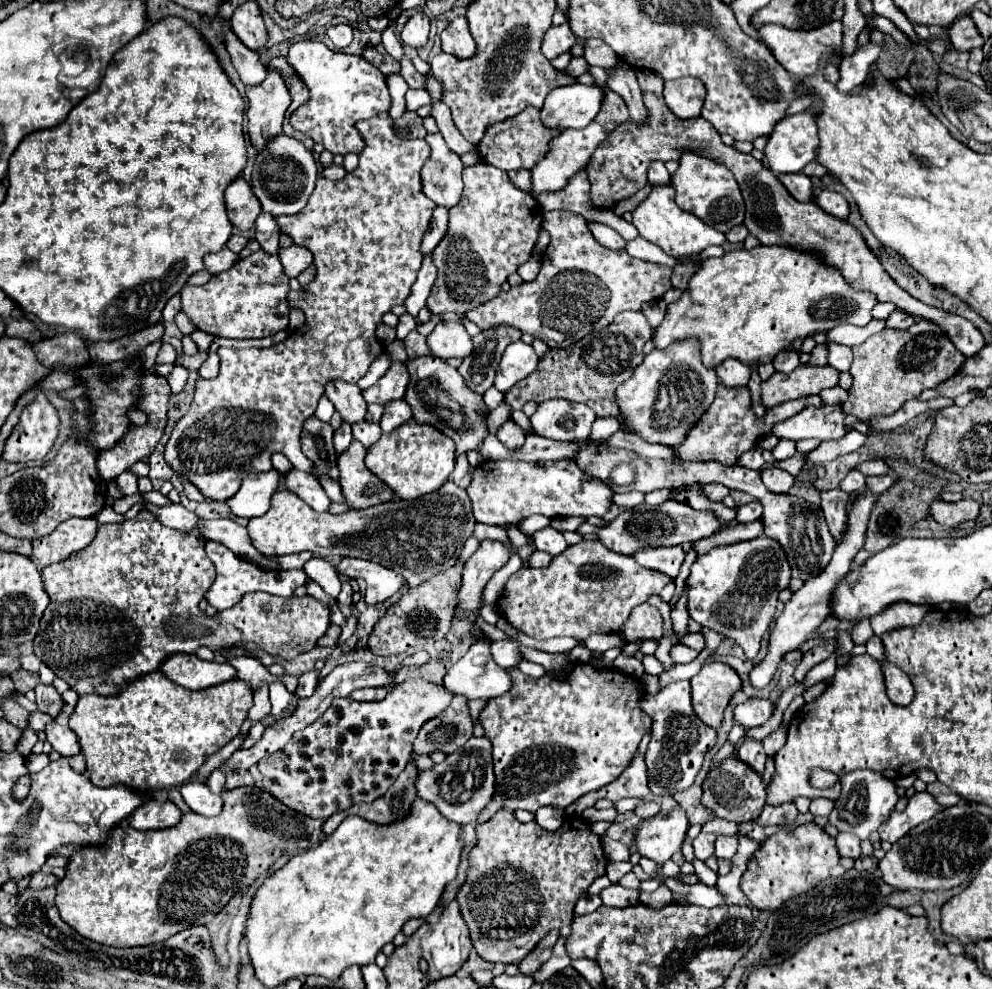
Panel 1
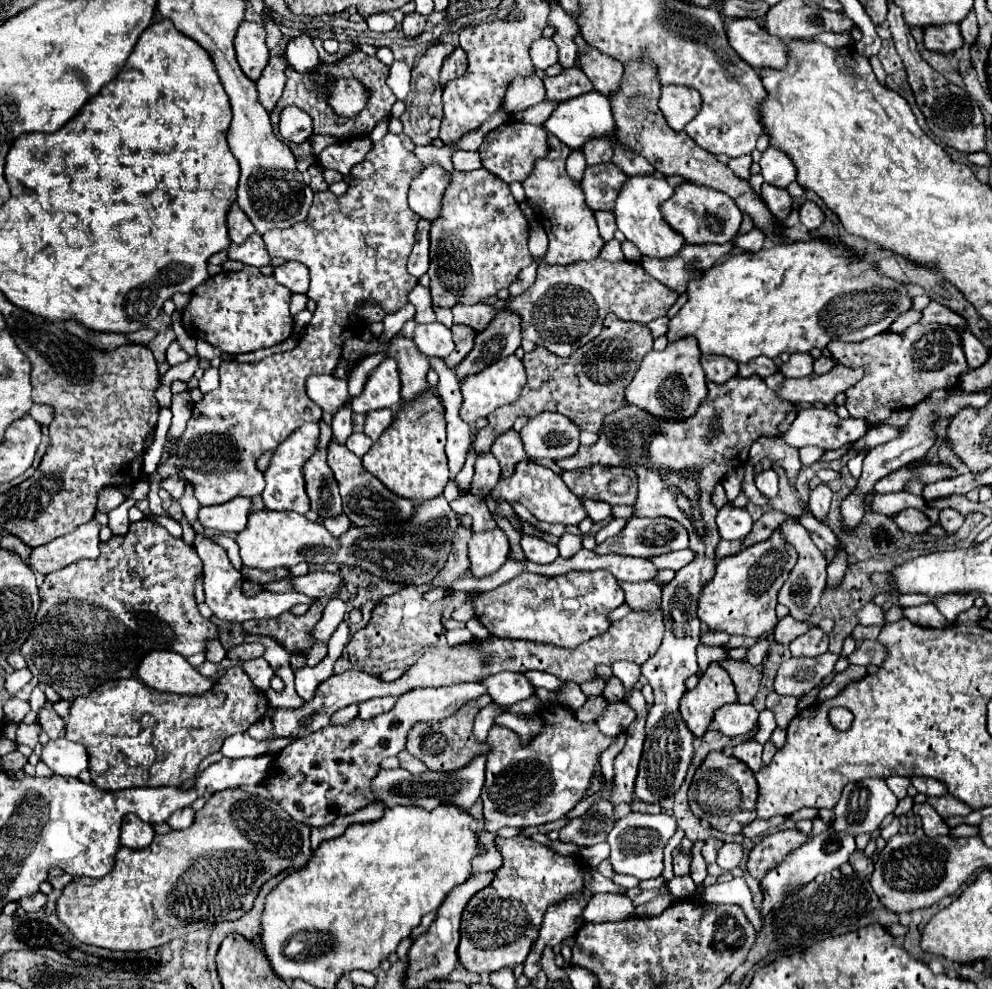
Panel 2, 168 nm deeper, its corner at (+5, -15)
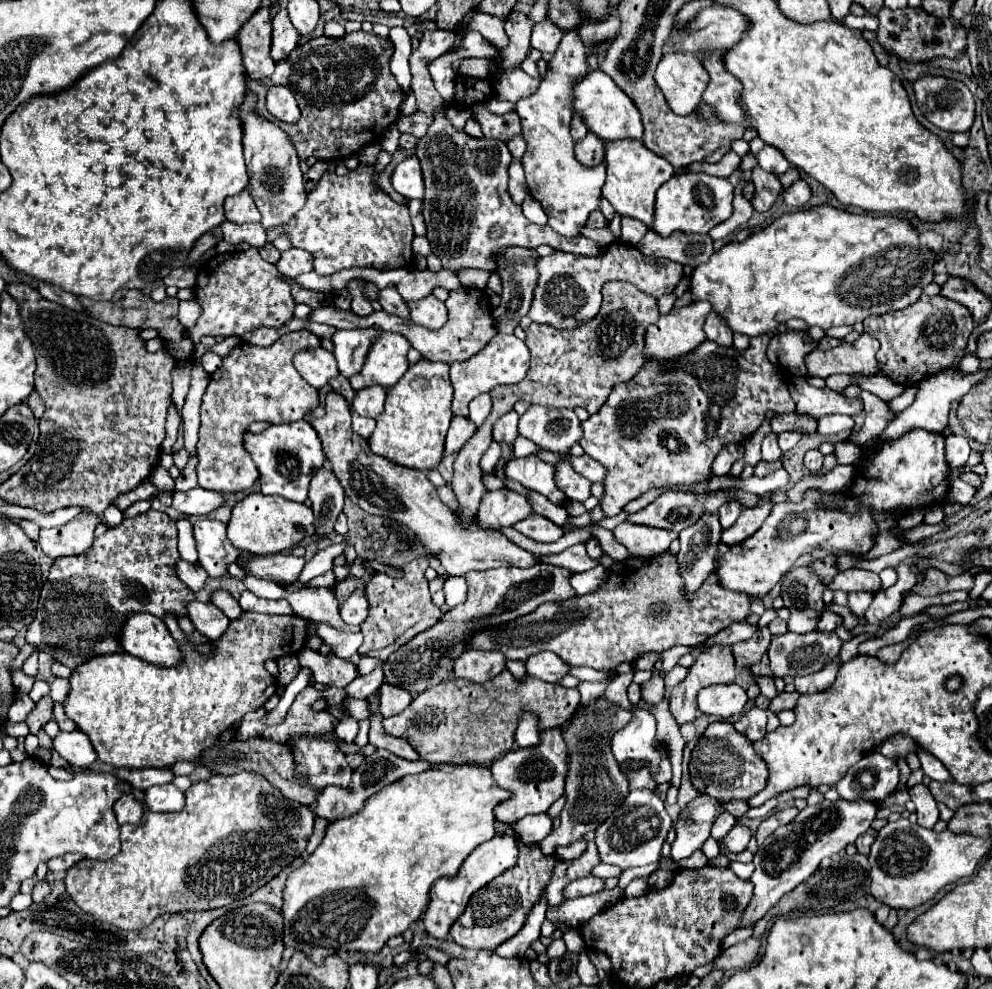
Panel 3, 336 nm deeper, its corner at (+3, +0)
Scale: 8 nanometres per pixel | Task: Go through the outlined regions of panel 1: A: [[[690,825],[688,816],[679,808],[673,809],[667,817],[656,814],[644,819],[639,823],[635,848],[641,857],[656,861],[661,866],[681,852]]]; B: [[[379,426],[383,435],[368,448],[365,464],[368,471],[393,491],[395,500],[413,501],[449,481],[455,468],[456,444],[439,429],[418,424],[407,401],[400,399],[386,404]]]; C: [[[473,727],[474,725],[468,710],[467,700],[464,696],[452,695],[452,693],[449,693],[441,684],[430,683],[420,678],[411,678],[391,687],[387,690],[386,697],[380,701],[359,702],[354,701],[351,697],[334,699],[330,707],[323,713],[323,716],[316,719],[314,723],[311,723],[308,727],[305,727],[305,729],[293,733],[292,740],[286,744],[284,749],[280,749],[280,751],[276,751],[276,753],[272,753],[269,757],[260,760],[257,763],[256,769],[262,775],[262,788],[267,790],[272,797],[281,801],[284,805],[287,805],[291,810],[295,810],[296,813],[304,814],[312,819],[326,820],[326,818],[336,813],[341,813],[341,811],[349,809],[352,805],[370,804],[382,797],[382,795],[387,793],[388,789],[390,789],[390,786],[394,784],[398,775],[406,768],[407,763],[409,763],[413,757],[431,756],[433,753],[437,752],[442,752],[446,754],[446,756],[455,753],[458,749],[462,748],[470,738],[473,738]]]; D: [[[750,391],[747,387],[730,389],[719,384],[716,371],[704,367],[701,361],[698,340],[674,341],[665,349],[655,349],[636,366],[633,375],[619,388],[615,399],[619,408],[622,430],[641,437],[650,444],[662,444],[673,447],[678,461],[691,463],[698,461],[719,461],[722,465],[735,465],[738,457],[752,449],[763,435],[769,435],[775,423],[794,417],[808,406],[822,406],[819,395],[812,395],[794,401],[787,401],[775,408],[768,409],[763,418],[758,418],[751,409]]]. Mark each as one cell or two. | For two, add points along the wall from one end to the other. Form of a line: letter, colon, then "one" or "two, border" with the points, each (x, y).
A: one
B: two, border (412, 418), (390, 432), (383, 434)
C: two, border (454, 695), (447, 707), (430, 718), (419, 729), (412, 744), (413, 756)
D: two, border (719, 384), (716, 387), (713, 400), (699, 420), (688, 431), (687, 436), (672, 446)

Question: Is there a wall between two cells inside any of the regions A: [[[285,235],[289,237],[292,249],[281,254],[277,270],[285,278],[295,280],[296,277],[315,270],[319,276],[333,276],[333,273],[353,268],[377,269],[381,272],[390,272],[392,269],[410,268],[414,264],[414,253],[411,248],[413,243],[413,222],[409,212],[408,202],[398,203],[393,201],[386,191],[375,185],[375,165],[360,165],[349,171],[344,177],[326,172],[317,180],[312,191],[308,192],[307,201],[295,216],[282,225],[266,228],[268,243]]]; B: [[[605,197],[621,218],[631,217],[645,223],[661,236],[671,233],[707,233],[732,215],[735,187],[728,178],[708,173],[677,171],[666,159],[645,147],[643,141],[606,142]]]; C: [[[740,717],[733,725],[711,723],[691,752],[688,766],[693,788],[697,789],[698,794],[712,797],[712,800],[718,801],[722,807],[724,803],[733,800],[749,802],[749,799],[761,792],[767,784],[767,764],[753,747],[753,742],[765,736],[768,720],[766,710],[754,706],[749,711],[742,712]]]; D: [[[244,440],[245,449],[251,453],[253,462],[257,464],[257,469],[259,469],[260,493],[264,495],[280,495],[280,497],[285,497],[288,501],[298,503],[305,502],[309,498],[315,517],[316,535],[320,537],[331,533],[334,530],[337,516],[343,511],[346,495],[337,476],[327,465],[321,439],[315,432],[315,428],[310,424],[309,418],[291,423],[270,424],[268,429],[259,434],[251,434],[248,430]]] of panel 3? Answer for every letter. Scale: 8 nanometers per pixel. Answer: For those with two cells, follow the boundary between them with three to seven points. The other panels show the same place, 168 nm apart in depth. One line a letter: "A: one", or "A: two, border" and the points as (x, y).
A: two, border (293, 248), (306, 250), (313, 257), (312, 266), (314, 269)
B: two, border (678, 172), (655, 191), (652, 228)
C: two, border (734, 724), (733, 727), (752, 742)
D: two, border (326, 465), (323, 464), (318, 467), (310, 476), (307, 491), (308, 497)

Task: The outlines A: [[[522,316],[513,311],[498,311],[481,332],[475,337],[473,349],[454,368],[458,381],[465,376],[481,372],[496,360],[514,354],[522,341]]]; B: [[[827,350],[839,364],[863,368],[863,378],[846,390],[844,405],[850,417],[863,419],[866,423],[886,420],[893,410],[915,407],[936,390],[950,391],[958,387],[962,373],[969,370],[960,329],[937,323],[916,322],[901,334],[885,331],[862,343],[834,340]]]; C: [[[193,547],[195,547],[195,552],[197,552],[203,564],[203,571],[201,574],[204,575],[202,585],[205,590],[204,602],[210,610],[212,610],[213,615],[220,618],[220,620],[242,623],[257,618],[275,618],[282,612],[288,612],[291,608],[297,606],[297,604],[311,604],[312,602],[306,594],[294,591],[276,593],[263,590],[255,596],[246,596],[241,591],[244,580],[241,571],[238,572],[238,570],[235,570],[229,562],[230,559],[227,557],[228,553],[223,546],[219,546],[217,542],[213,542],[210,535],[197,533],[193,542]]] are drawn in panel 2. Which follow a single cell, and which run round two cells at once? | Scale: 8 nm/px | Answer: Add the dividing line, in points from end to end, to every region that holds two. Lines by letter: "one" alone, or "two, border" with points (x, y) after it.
A: one
B: one
C: one

